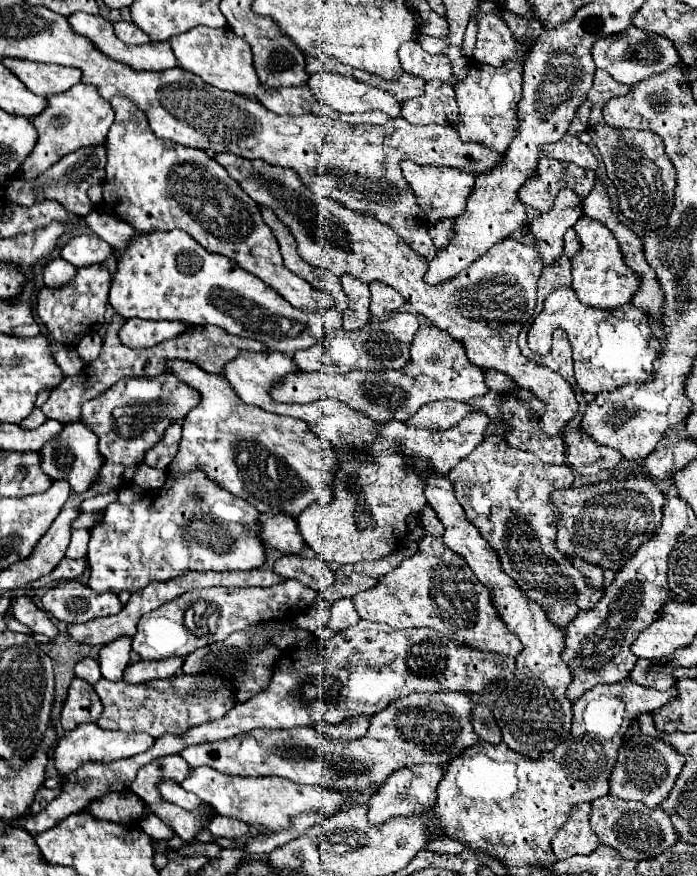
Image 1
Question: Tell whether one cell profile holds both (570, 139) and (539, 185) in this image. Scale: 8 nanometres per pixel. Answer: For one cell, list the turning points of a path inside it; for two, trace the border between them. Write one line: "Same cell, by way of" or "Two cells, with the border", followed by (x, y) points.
Two cells, with the border (542, 156), (575, 163), (575, 165), (579, 165), (583, 169), (595, 170)

